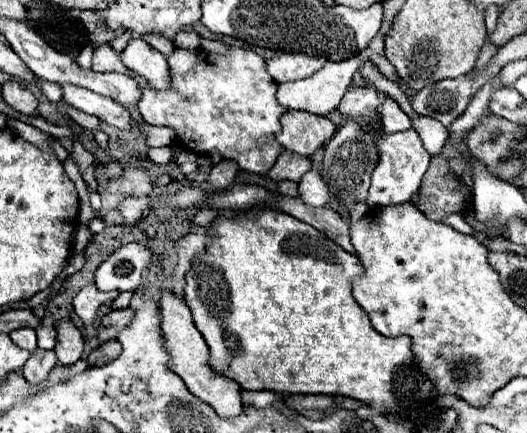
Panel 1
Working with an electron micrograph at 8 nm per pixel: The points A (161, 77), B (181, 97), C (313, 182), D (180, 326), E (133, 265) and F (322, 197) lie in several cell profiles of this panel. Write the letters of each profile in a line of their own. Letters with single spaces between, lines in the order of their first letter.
A
B
C F
D
E

